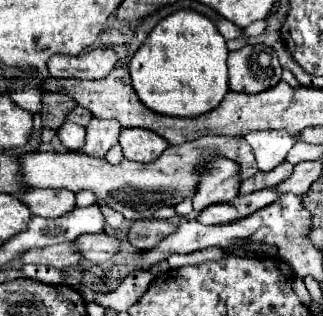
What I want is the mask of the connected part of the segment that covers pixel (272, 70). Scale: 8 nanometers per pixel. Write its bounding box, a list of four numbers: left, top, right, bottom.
[228,44,282,94]

